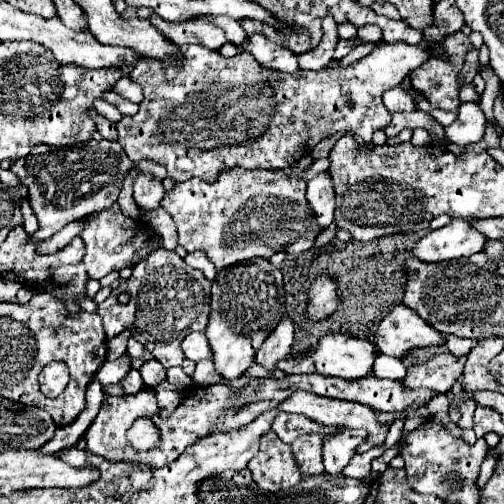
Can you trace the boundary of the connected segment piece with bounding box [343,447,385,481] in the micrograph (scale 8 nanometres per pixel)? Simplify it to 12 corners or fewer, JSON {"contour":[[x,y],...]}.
{"contour":[[379,449],[355,455],[343,475],[371,479],[371,461],[385,451]]}

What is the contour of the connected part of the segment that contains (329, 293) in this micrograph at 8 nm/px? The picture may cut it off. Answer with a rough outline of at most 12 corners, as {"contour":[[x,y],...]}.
{"contour":[[319,271],[307,291],[307,321],[325,321],[339,303],[337,281]]}

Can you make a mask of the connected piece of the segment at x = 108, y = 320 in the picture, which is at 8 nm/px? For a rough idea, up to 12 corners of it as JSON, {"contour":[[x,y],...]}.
{"contour":[[157,249],[97,305],[165,367],[205,331],[211,281]]}

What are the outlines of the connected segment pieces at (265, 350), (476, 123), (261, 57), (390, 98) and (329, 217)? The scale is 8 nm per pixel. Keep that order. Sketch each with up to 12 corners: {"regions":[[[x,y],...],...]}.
{"regions":[[[281,319],[277,331],[257,351],[257,363],[275,369],[293,347],[293,319]],[[463,103],[445,127],[447,141],[461,147],[483,139],[485,115],[479,103]],[[249,35],[245,51],[273,71],[299,71],[297,55],[269,41]],[[397,85],[383,95],[391,113],[415,111],[411,93]],[[329,171],[307,183],[307,201],[321,229],[333,223],[335,191]]]}

